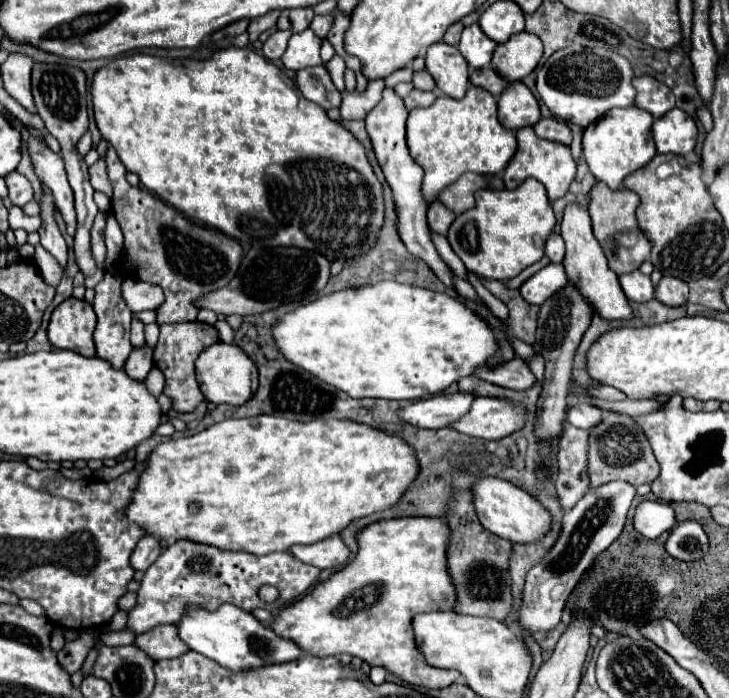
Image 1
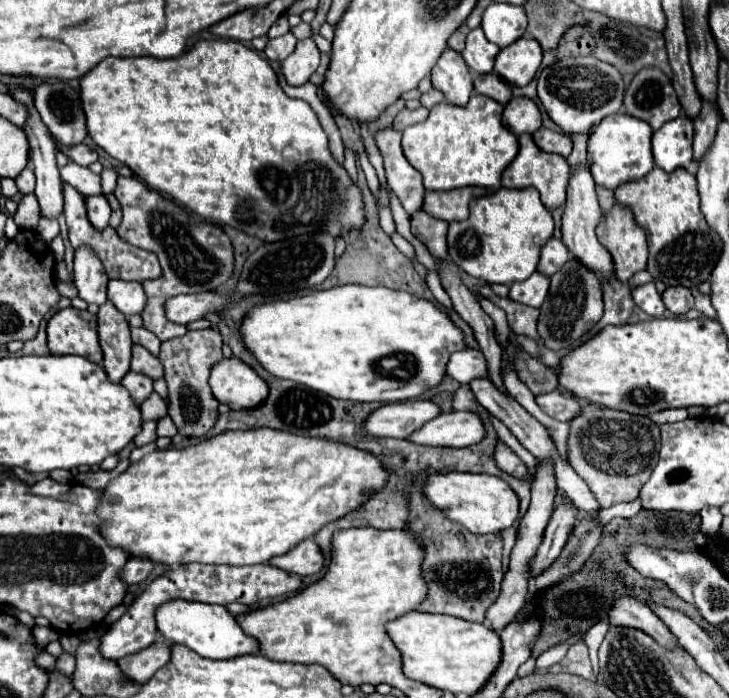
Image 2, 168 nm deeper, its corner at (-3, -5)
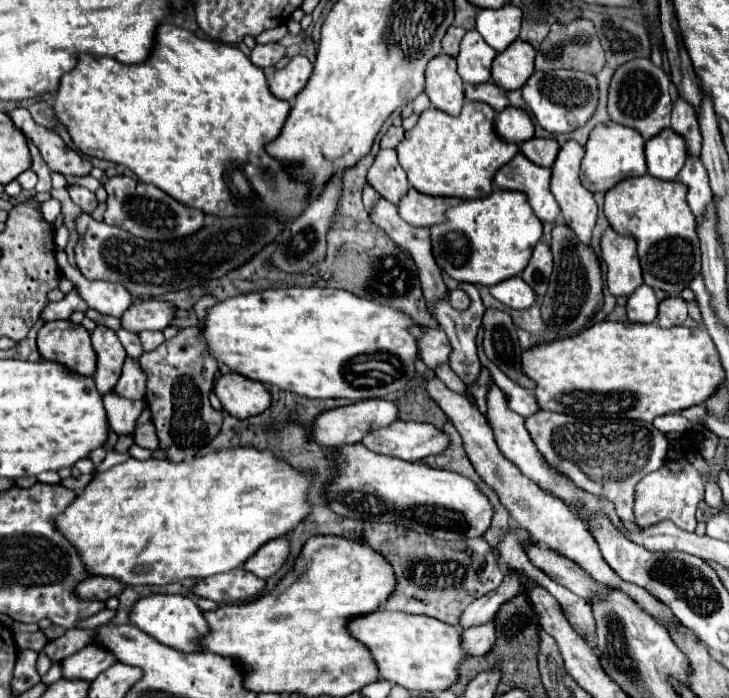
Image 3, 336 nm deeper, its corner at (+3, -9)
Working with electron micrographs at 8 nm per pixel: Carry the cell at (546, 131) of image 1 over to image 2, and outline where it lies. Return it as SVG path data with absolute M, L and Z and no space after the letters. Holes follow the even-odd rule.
M540 128L532 134L532 138L538 144L538 148L542 148L544 152L556 152L560 156L568 156L572 152L572 140L564 132L554 132L554 130L548 130L548 128Z

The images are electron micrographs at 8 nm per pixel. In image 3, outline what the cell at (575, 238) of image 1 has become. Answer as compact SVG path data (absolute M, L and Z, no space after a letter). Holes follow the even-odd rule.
M566 140L562 144L562 148L558 150L558 156L556 156L556 162L552 164L552 182L550 182L550 188L552 188L552 194L554 198L558 200L560 204L560 210L562 210L562 222L568 224L580 238L580 242L584 244L590 244L590 234L592 234L592 228L596 224L596 202L592 198L592 192L588 192L582 184L580 184L580 178L578 178L578 172L580 172L580 162L584 158L584 146L580 146L576 140Z

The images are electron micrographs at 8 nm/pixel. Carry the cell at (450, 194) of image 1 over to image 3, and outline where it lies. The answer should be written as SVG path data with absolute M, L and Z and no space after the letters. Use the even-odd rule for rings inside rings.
M414 188L398 202L398 214L412 226L434 226L444 222L444 212L450 208L448 198L442 196L428 196Z

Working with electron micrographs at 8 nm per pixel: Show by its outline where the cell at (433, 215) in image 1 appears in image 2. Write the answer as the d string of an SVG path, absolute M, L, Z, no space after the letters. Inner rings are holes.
M418 212L418 214L414 214L410 224L412 224L412 234L430 250L430 254L434 258L442 260L448 256L448 248L446 248L448 222L436 220L434 216L430 216L426 212Z

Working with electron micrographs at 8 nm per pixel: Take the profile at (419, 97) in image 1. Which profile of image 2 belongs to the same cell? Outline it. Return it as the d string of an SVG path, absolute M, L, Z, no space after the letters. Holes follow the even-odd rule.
M420 106L420 108L416 108L416 110L402 108L402 110L398 112L398 116L394 118L394 128L396 128L396 130L404 130L404 128L410 126L410 124L422 122L426 116L428 116L428 110L426 110L424 106Z

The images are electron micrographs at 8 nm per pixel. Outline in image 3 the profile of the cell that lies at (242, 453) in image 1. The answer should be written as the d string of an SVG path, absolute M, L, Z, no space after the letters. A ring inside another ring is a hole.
M236 448L236 450L220 450L220 452L212 452L208 456L196 458L194 462L166 462L166 460L134 460L128 458L122 464L112 466L106 472L96 474L88 486L76 494L76 498L68 504L68 508L56 516L56 530L60 530L60 534L64 534L64 538L68 538L68 542L72 546L76 546L76 550L82 554L80 560L84 562L84 568L90 576L106 576L106 578L114 578L126 586L168 586L176 580L182 578L208 578L214 574L222 574L222 572L230 572L238 566L242 566L252 554L256 554L256 550L274 538L284 536L286 532L290 532L292 528L296 528L298 522L302 522L308 514L310 514L310 506L306 504L306 490L308 490L308 476L298 474L290 464L280 462L278 458L274 458L268 450L248 450L248 448Z

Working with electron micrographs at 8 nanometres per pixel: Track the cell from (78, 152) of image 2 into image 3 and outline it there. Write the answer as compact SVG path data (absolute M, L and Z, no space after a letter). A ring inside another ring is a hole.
M16 108L10 112L10 116L12 116L12 122L26 134L26 138L36 144L36 148L40 150L40 154L44 156L44 162L52 172L60 172L64 176L90 174L92 162L80 156L78 152L70 150L56 132L38 126L26 108Z

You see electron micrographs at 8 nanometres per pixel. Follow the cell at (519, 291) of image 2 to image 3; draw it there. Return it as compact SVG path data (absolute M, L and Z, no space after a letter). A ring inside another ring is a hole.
M514 276L514 278L508 278L504 282L494 284L490 288L490 292L496 300L500 300L502 304L506 304L510 308L528 308L536 300L534 290L520 276Z

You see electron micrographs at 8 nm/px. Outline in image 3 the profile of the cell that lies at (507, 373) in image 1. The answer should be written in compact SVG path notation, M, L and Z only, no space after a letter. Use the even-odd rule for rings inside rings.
M420 324L412 326L412 334L416 334L418 346L420 346L420 360L426 362L428 368L436 368L442 362L448 362L450 354L450 342L446 334L440 328L424 328Z

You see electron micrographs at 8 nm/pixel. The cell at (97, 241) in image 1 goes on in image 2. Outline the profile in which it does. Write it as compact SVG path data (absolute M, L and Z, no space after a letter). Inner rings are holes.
M88 196L86 198L86 208L88 208L88 220L96 230L104 230L110 220L110 206L104 196Z

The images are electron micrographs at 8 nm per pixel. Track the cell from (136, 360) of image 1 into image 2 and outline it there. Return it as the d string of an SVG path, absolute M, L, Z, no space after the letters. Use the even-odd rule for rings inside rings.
M132 370L126 374L126 378L122 378L122 386L132 394L132 398L134 398L138 404L144 402L144 400L150 396L150 392L154 390L152 384L154 384L154 382L150 382L150 378L146 378L144 374L132 372Z

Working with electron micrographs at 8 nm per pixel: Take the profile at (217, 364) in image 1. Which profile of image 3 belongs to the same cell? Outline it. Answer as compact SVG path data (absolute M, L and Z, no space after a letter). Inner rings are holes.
M234 372L220 376L214 384L214 392L224 410L236 418L258 416L270 406L270 392L262 382L248 380Z

